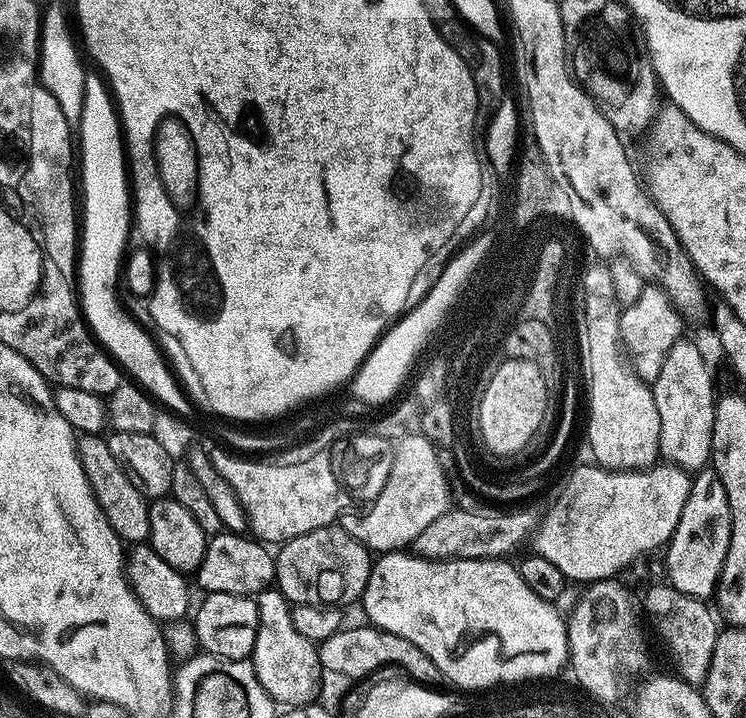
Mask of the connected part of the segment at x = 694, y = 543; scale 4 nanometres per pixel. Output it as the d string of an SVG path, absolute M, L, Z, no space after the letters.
M700 470L691 477L690 494L682 506L682 518L666 545L668 552L667 583L682 594L708 598L717 591L726 554L730 546L730 502L726 502L726 490L711 470Z

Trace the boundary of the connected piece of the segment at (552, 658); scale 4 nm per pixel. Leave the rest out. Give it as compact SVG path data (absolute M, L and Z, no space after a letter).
M408 550L377 555L372 561L372 569L362 597L364 612L368 615L367 623L373 628L381 628L390 634L398 634L398 638L406 638L406 642L414 642L414 646L418 646L418 650L422 650L422 654L426 654L430 662L438 666L440 675L445 681L448 679L450 683L457 684L465 690L471 690L475 684L492 686L492 680L512 680L512 676L536 676L536 672L547 672L550 676L556 676L563 668L565 670L570 660L568 626L565 617L563 615L560 617L560 612L556 609L557 605L553 601L538 598L538 594L534 594L534 590L530 590L530 586L522 582L522 574L515 563L508 563L512 562L504 558L499 560L431 560L427 556L413 554Z

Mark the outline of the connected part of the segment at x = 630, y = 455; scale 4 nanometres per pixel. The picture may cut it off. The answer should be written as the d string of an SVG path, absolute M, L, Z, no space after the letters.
M600 264L582 272L584 325L580 328L580 360L588 371L588 444L596 459L593 461L601 468L613 472L647 470L660 456L658 406L654 406L651 387L629 361L624 361L626 352L620 336L622 305L614 292L610 270Z

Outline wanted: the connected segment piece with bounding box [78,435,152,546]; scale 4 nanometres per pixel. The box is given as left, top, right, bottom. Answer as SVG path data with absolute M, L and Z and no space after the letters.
M81 435L78 440L78 451L84 473L92 487L92 493L96 496L102 514L106 514L106 522L110 522L110 526L119 534L125 545L135 546L145 543L152 535L150 510L148 509L149 497L143 496L138 490L138 486L134 486L134 482L130 482L130 478L126 478L126 470L122 470L122 466L118 466L118 461L115 460L114 454L110 454L107 439L103 435Z

